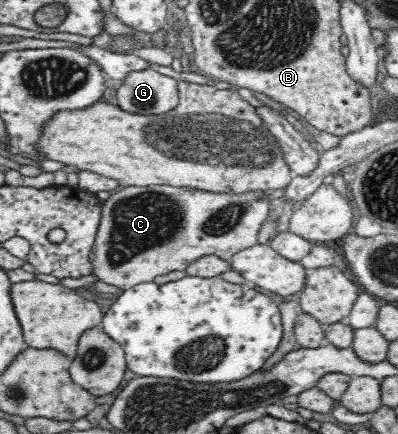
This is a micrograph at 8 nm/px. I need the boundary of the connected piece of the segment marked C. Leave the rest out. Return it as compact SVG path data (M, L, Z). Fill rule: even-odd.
M165 185L125 187L124 190L110 194L109 199L102 204L102 217L90 252L93 274L101 282L127 290L139 282L151 282L155 276L173 270L186 270L189 264L207 254L216 254L231 262L234 254L258 243L259 230L267 220L269 202L267 193L263 191L237 195Z

